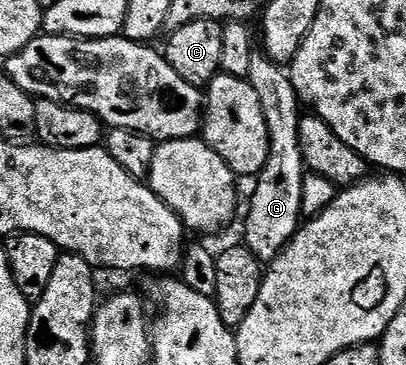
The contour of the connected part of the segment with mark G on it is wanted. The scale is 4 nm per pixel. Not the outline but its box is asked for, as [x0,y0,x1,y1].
[245,52,307,264]

